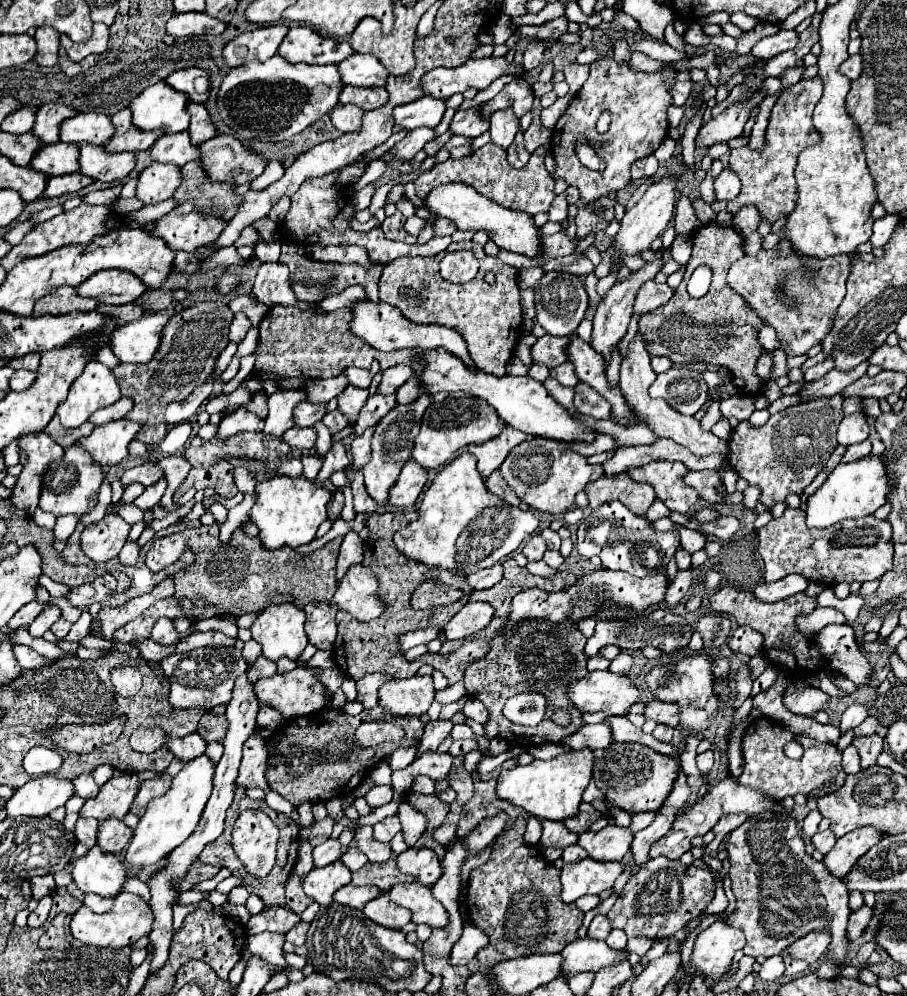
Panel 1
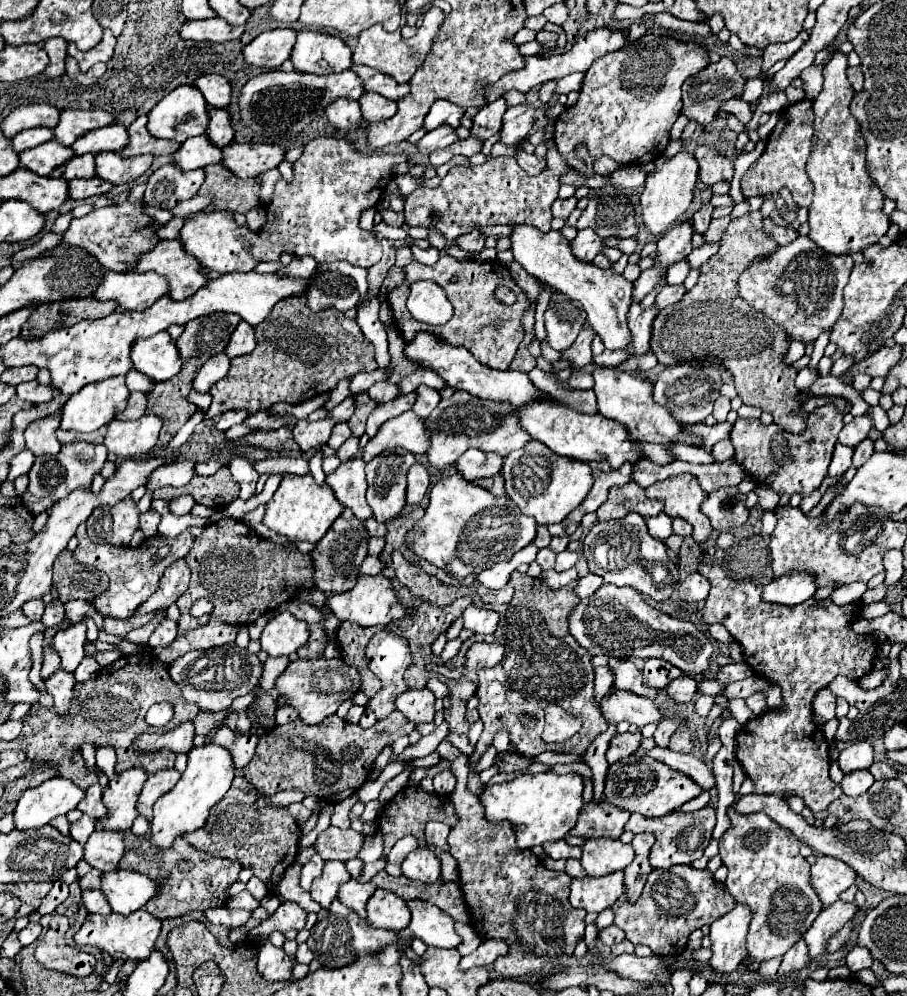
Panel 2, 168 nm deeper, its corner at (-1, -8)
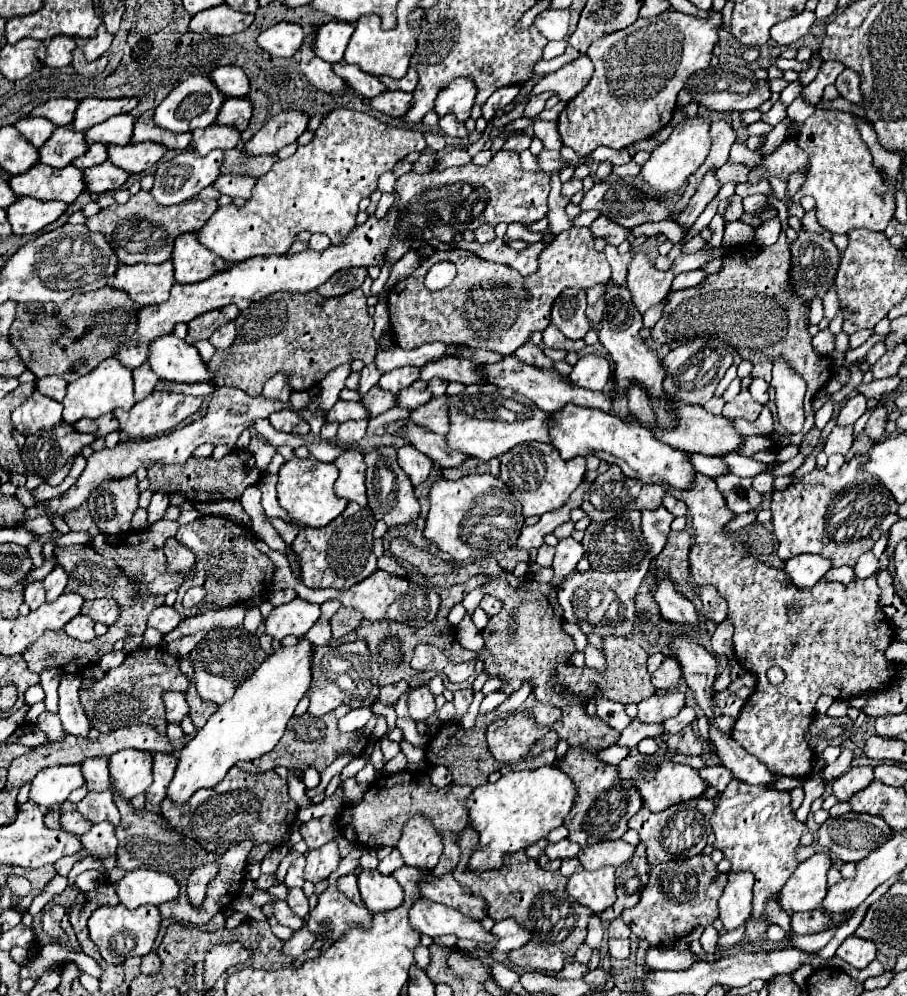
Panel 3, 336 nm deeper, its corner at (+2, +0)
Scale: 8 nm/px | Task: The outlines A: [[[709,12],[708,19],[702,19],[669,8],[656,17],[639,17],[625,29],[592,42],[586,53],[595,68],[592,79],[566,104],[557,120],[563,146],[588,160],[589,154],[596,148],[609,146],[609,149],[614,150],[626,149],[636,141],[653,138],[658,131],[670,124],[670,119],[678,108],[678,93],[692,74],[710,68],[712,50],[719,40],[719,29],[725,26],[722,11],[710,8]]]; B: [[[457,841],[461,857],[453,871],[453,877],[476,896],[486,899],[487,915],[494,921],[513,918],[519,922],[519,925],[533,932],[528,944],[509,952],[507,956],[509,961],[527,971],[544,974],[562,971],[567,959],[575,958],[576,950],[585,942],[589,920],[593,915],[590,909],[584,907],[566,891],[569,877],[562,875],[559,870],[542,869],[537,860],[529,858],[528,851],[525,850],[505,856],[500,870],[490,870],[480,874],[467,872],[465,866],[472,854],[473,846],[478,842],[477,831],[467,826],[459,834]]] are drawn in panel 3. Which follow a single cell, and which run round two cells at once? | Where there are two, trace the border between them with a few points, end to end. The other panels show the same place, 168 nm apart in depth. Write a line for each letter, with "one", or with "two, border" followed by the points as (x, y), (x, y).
A: one
B: one

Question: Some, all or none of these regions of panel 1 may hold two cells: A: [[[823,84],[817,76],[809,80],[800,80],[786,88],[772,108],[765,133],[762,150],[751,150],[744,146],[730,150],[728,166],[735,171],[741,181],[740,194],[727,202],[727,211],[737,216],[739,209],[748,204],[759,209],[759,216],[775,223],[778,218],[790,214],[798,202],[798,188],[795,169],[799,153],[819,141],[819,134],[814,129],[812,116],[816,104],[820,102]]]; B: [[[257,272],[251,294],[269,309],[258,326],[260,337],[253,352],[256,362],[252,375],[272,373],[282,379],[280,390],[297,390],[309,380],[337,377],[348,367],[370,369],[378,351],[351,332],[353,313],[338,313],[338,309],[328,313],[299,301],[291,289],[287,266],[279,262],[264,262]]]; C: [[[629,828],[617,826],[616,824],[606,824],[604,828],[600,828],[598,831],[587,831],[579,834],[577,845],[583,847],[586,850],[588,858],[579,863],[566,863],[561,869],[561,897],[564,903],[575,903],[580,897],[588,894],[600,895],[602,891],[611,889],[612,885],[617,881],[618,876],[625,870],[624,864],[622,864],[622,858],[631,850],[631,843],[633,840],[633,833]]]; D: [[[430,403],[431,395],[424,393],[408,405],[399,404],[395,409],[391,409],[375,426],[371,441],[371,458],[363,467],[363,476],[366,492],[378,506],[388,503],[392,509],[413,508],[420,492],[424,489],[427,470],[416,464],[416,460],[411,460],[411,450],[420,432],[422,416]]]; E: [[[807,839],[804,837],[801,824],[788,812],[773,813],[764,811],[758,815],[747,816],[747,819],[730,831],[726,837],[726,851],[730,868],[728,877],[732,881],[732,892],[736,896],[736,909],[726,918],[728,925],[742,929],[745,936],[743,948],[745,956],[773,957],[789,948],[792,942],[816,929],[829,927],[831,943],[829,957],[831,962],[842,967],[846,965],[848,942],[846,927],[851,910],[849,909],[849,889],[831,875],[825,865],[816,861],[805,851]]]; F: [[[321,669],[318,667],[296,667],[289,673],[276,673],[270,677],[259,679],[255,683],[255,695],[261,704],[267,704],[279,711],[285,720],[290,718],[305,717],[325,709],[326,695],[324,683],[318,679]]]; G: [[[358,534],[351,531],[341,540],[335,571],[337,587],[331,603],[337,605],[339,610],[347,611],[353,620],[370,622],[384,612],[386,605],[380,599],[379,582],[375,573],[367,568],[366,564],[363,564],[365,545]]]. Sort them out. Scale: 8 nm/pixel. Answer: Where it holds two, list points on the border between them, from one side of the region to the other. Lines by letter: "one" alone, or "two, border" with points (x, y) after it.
A: one
B: two, border (313, 305), (300, 308), (294, 305), (276, 304), (269, 308)
C: two, border (588, 858), (599, 861), (620, 862)
D: two, border (410, 459), (402, 466), (395, 483), (389, 489), (388, 502)
E: one
F: one
G: two, border (362, 564), (353, 564), (338, 582)

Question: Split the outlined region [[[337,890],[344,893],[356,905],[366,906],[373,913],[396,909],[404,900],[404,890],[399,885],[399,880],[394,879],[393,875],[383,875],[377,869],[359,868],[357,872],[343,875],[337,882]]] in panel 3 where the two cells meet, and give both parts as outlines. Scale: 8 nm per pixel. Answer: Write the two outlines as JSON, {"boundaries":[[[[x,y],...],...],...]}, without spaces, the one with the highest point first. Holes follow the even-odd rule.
{"boundaries":[[[[377,869],[357,870],[359,892],[368,910],[373,913],[396,909],[404,900],[404,890],[393,875],[383,875]]],[[[357,872],[350,873],[348,875],[343,875],[337,882],[337,890],[344,893],[348,899],[351,899],[356,905],[365,906],[364,900],[362,899],[359,887],[357,883]]]]}

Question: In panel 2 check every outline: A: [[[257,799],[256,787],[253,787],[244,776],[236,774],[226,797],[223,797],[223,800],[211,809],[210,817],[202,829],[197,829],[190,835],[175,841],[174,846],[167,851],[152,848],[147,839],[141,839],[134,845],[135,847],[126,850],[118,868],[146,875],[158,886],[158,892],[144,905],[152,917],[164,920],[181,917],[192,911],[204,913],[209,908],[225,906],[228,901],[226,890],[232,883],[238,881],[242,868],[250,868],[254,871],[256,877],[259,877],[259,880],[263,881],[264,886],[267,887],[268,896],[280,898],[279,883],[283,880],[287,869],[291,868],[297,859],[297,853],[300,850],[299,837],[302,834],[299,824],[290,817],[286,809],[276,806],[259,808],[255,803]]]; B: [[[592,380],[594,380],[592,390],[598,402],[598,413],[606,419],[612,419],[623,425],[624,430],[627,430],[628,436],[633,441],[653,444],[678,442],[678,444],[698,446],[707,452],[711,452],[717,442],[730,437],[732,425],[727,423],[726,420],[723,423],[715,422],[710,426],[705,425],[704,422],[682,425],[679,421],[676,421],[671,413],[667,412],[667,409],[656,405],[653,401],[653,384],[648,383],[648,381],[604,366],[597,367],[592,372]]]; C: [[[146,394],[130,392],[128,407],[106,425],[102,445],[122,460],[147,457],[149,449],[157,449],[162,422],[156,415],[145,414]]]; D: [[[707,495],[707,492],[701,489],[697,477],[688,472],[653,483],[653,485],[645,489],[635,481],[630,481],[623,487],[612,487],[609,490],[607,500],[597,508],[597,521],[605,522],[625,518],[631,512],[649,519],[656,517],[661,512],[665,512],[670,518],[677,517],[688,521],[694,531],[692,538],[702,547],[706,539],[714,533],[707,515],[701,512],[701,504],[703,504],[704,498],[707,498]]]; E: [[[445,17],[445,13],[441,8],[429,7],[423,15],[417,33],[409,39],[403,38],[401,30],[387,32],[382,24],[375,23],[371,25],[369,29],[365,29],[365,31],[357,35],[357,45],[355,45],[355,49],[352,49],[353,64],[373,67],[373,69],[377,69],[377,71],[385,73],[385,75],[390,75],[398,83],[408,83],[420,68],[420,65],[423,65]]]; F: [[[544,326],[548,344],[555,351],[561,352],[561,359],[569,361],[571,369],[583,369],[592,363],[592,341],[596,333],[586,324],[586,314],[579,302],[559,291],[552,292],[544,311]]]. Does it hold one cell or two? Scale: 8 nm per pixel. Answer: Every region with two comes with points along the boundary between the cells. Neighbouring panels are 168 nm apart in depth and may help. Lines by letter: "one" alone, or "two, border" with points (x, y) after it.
A: two, border (181, 839), (184, 838), (201, 850), (234, 859), (242, 867)
B: two, border (683, 425), (681, 430), (686, 435), (697, 437), (699, 445)
C: two, border (144, 414), (135, 419), (114, 420)
D: two, border (645, 489), (644, 493), (647, 497), (659, 499), (663, 503), (664, 511)
E: one
F: two, border (586, 325), (578, 332), (572, 343), (561, 352)

